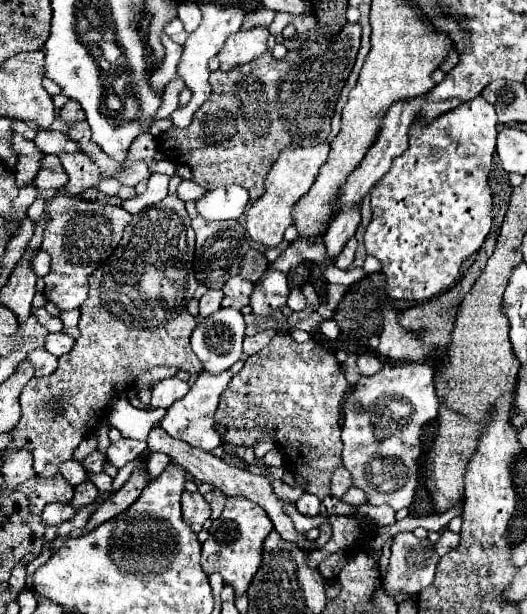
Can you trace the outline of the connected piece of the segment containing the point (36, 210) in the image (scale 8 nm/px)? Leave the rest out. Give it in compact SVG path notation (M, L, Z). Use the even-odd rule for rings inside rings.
M37 198L37 200L31 204L31 208L27 210L27 216L29 216L29 220L31 220L33 224L39 224L39 222L41 222L41 218L43 218L43 204L45 204L45 200L43 200L43 198Z

